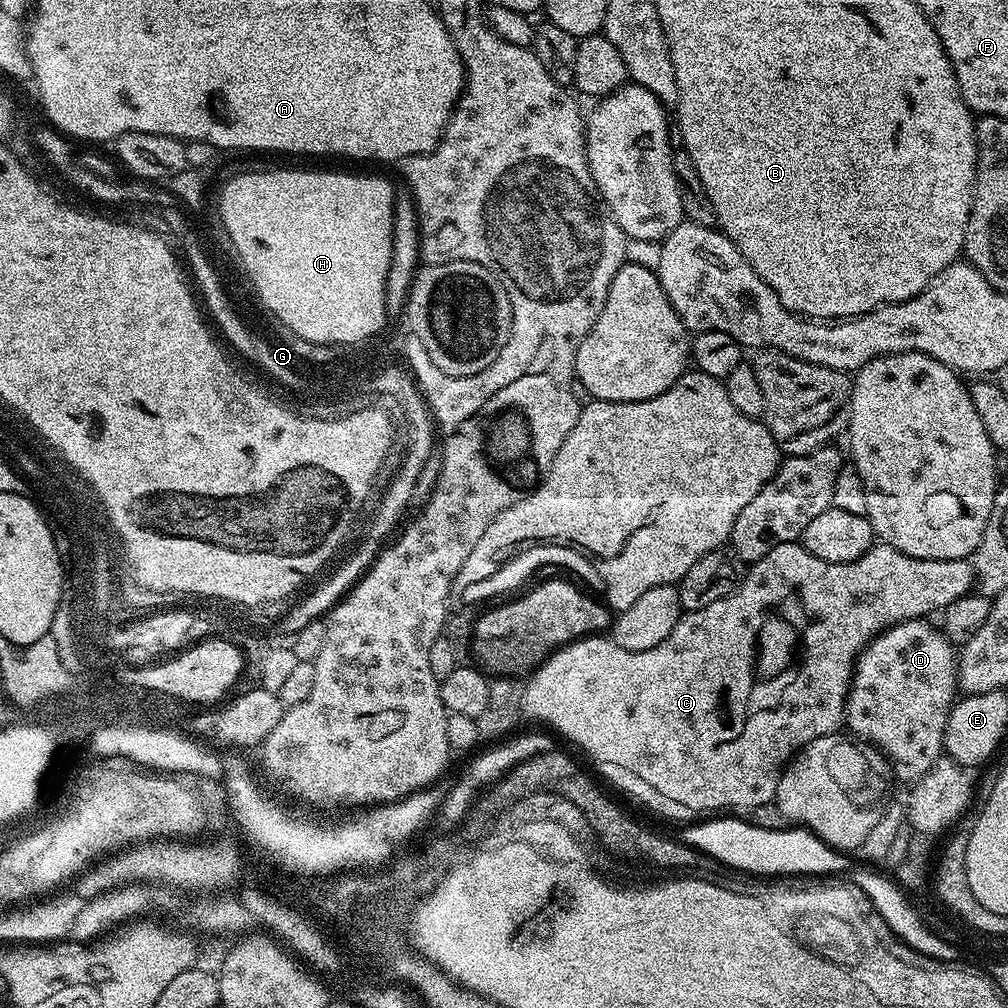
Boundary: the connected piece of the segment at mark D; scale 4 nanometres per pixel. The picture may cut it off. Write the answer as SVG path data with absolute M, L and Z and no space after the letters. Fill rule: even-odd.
M927 619L907 620L896 624L893 628L886 628L864 647L863 654L856 659L856 670L852 674L852 688L848 692L848 707L846 709L846 728L853 737L859 738L867 743L873 744L888 757L895 775L904 780L919 782L931 772L932 767L942 759L944 752L944 735L948 719L952 713L952 706L958 699L958 652L951 640L944 635L943 631L935 623Z

